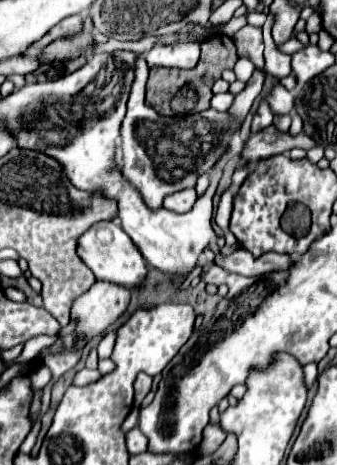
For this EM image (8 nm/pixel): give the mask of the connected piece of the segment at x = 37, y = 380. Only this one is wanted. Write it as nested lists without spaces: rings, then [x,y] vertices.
[[[40,365],[36,367],[34,371],[30,371],[30,383],[32,383],[32,389],[38,391],[38,389],[44,389],[46,383],[50,381],[50,369],[46,365]]]

